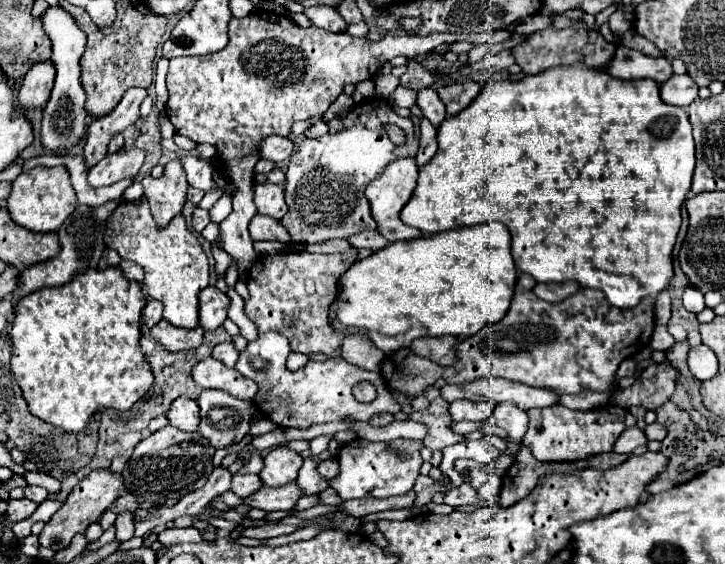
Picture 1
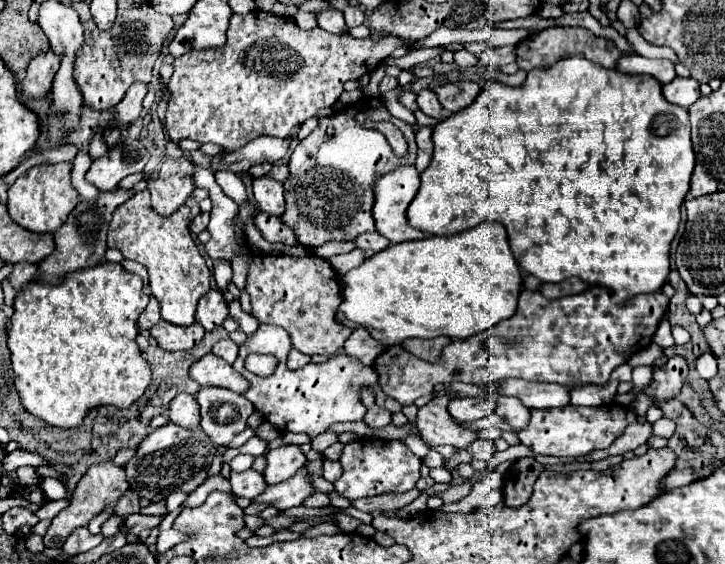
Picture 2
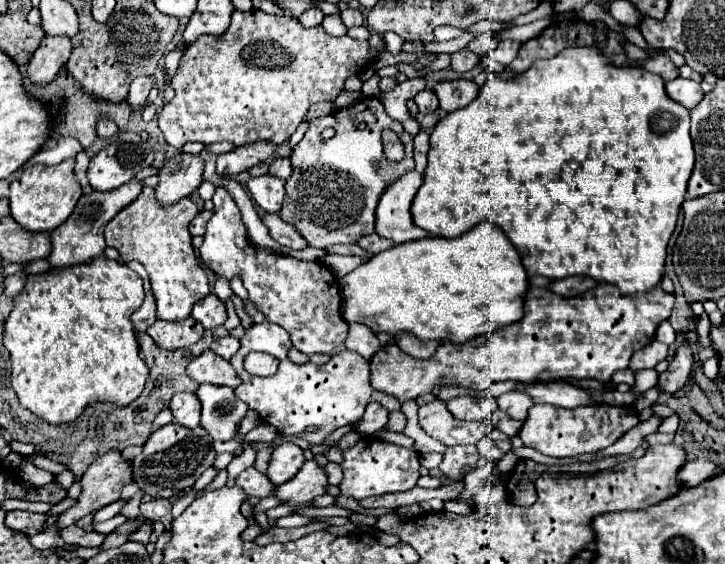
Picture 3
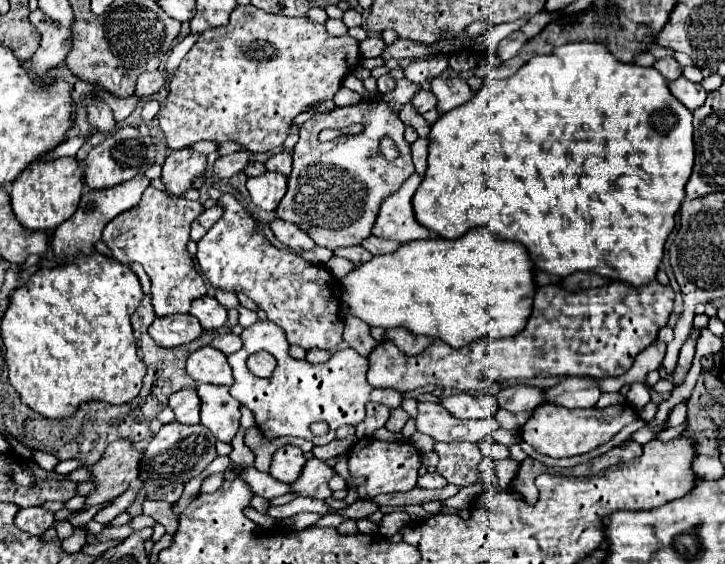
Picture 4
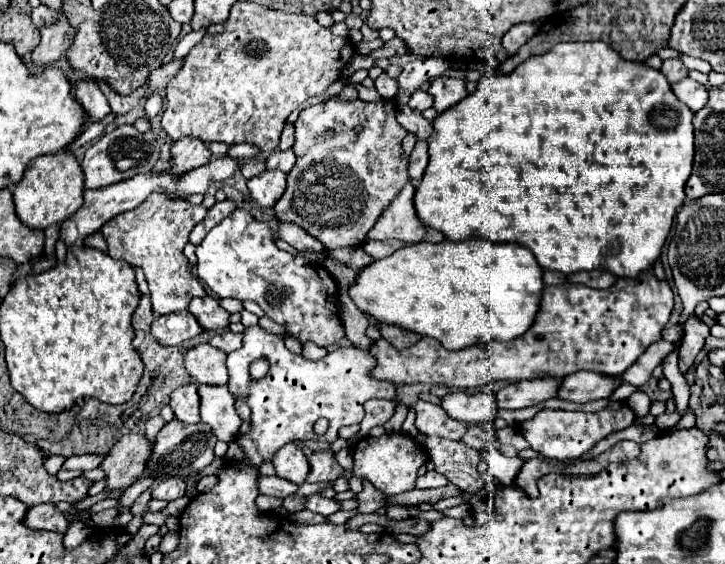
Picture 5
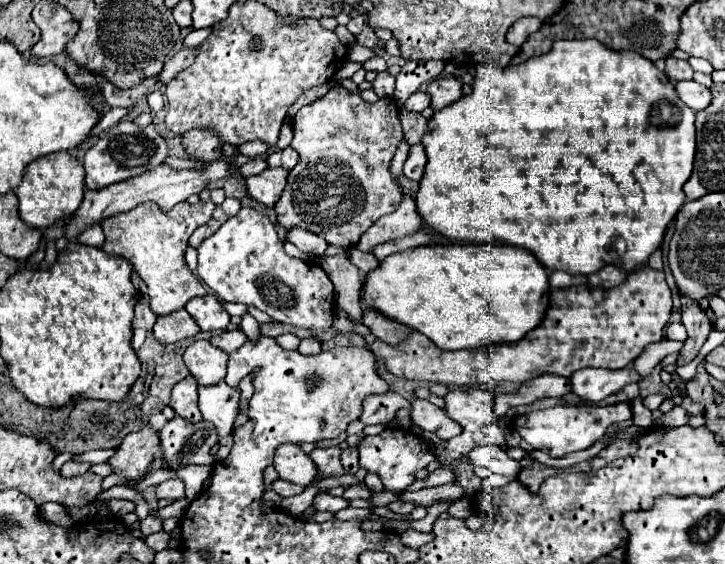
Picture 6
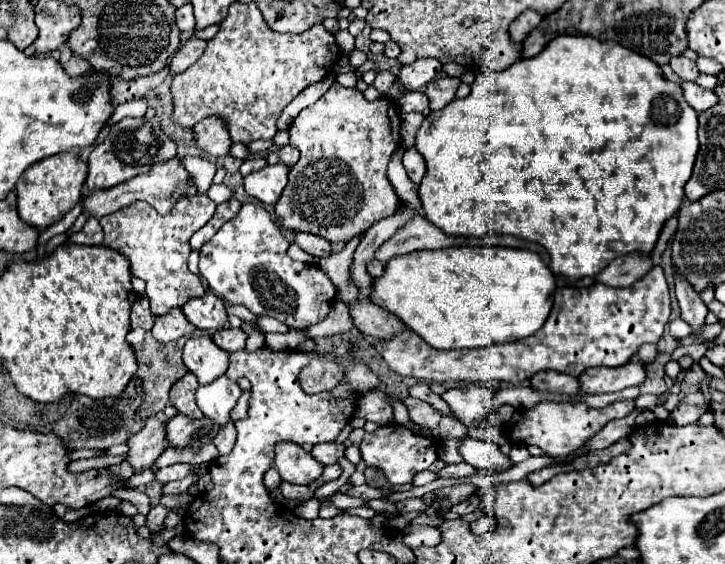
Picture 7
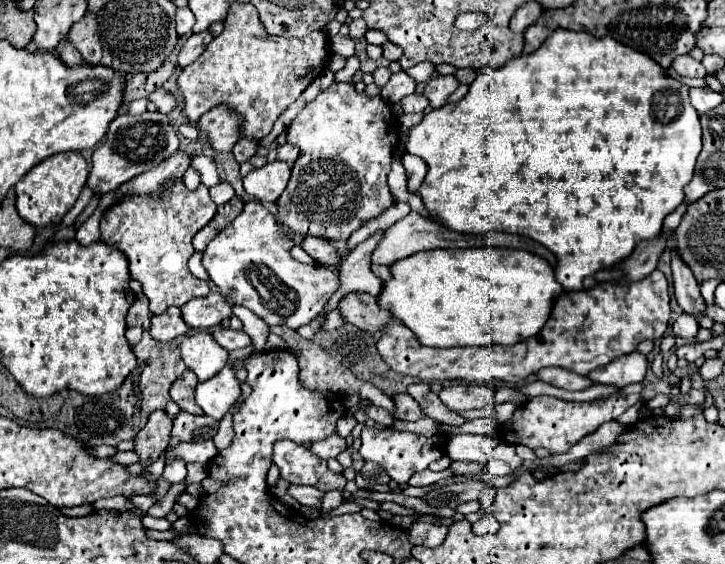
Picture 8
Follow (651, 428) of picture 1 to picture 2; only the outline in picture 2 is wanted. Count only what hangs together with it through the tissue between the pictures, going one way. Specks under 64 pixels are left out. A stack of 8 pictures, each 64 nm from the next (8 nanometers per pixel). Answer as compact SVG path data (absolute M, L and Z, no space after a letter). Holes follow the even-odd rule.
M660 418L658 422L654 422L654 434L656 436L664 436L664 438L670 438L672 434L674 434L674 430L676 430L676 424L674 424L674 420L670 420L670 418Z

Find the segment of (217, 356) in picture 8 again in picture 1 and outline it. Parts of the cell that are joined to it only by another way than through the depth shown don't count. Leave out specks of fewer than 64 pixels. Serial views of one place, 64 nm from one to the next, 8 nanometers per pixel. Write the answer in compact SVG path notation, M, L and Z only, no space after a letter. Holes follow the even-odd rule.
M212 356L200 360L192 368L192 378L202 388L226 390L226 392L234 394L236 398L242 398L248 402L252 402L254 394L258 392L256 382L252 382L250 378L244 378L238 370L228 368L226 364L222 364L220 360L216 360Z

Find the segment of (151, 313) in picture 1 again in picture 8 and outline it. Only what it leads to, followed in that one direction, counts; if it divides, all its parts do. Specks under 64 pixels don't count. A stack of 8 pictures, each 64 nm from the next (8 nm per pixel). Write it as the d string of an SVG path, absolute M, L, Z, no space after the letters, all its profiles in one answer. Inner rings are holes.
M140 296L140 298L132 304L132 308L128 310L126 322L128 322L128 326L140 326L140 328L148 330L150 318L152 318L152 314L150 314L150 310L148 310L148 298L146 298L146 296Z

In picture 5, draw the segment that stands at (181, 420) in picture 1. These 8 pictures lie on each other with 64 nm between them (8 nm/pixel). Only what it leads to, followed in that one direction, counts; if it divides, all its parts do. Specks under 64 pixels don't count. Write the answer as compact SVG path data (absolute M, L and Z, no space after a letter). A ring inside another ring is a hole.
M190 382L186 386L176 388L170 396L170 406L172 406L176 418L182 420L182 422L188 422L188 424L198 424L200 422L200 412L198 412L200 398L198 398L196 388L198 386L194 382Z

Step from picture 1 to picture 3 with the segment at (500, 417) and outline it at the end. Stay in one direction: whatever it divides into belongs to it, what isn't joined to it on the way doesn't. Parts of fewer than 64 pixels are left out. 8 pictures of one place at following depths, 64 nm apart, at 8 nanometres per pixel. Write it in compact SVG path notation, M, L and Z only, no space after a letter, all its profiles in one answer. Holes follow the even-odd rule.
M514 390L514 392L506 392L506 394L498 396L498 406L500 406L500 410L508 412L514 420L524 420L528 410L534 406L534 400L530 394Z

